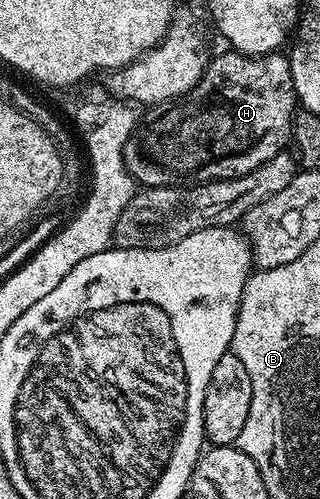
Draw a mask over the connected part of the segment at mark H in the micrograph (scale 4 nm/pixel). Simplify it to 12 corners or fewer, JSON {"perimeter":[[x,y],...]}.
{"perimeter":[[237,51],[151,108],[139,186],[239,177],[287,148],[289,56]]}

